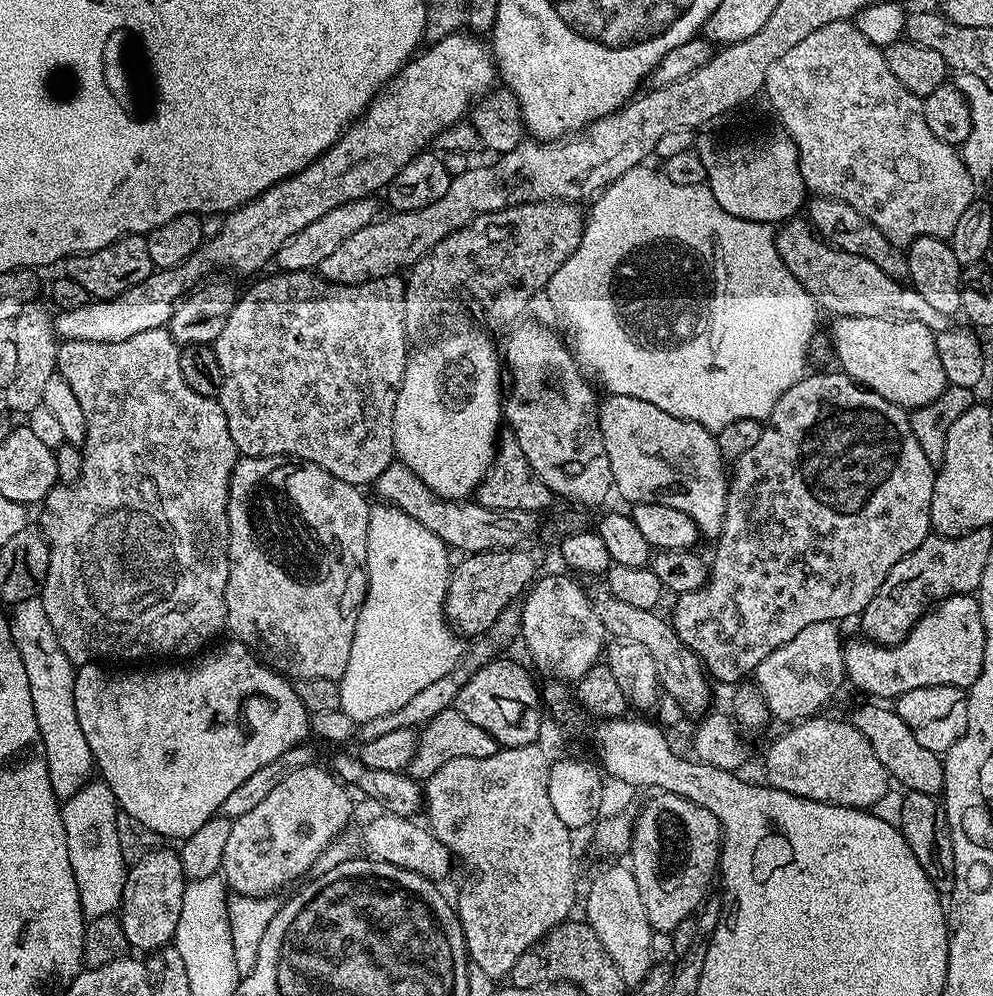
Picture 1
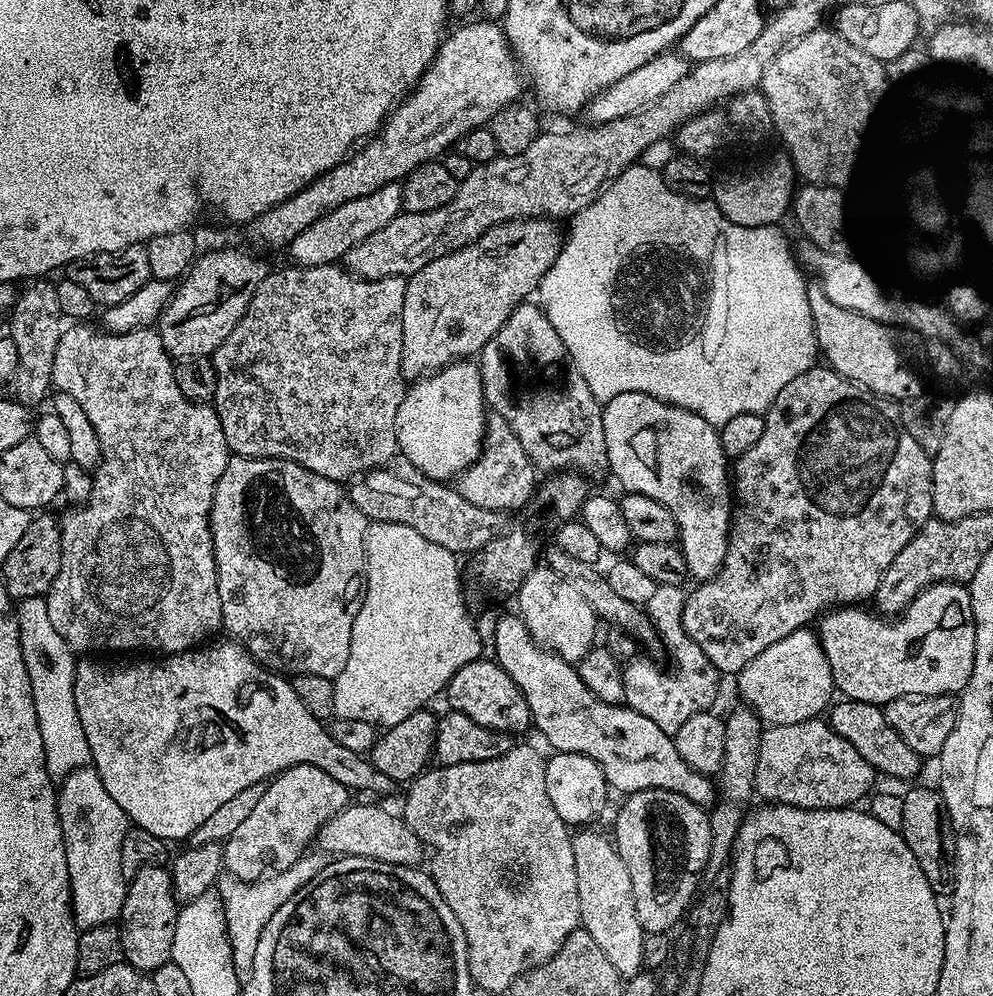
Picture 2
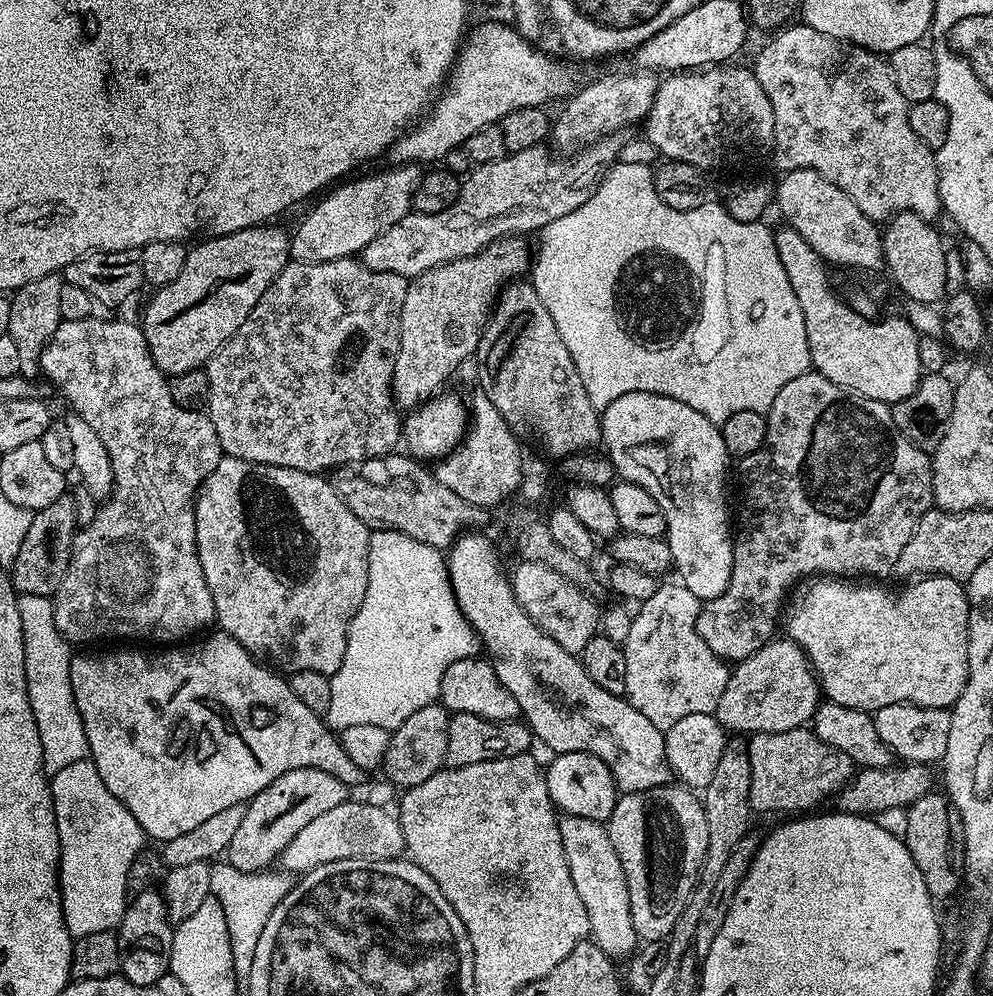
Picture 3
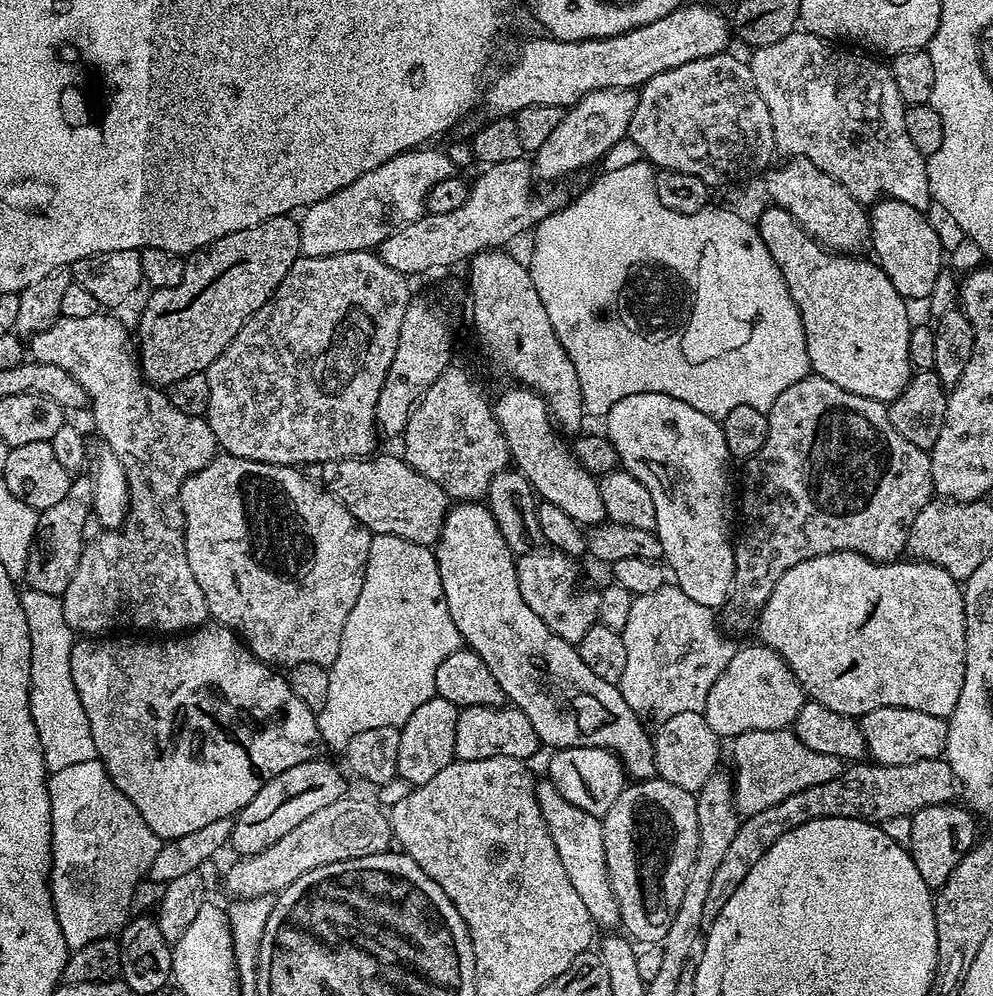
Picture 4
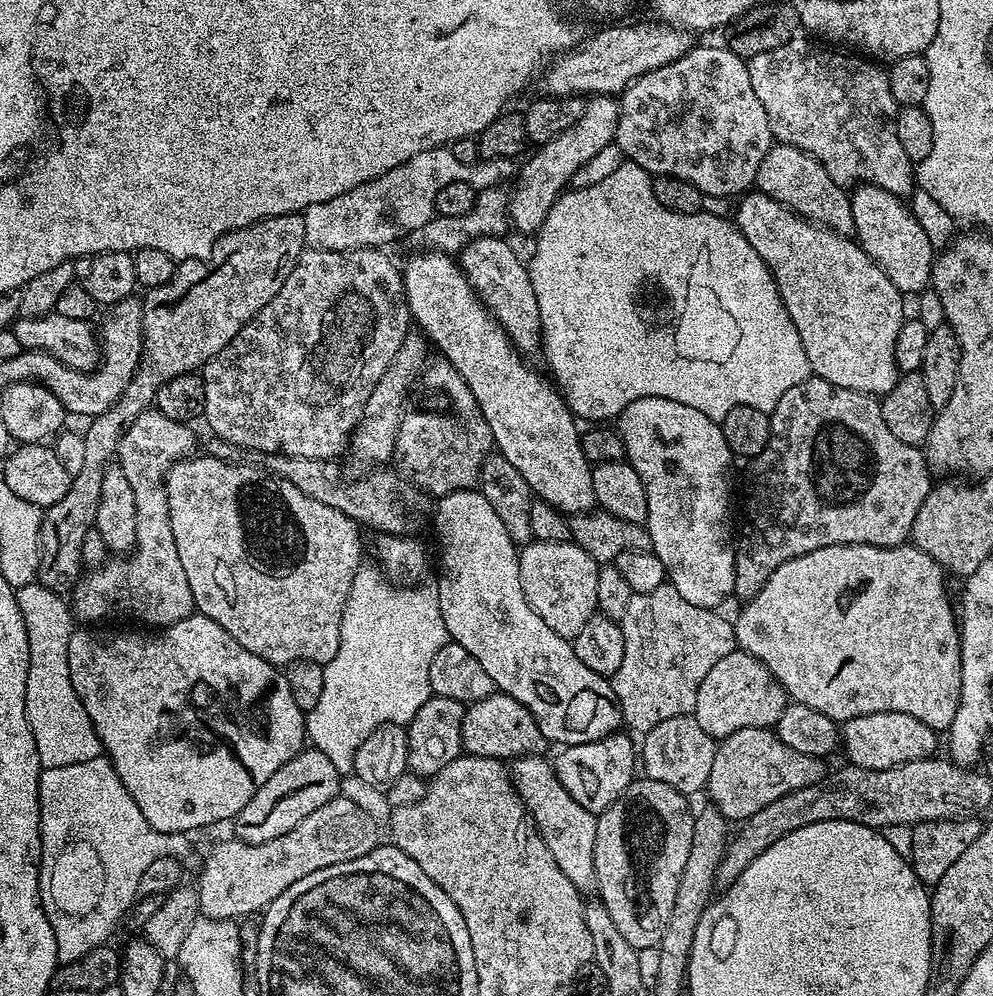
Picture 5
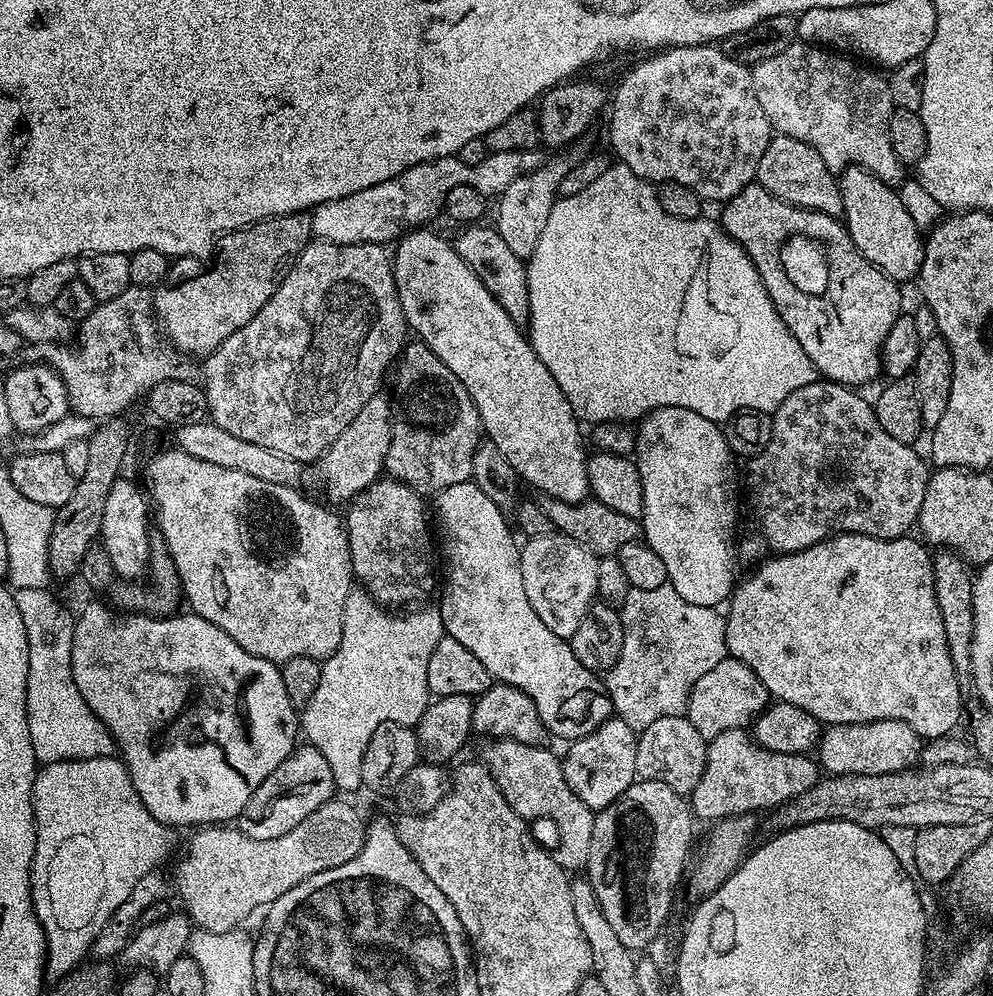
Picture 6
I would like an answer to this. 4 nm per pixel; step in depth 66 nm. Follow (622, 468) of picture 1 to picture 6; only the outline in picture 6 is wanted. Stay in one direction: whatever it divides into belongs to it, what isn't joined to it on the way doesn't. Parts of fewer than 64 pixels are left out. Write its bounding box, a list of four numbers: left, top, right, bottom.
[634,406,738,606]

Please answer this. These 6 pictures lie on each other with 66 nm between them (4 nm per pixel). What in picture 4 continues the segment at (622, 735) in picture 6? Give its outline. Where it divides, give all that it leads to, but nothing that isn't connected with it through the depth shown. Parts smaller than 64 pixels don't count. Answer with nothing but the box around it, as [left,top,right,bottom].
[546,748,626,818]

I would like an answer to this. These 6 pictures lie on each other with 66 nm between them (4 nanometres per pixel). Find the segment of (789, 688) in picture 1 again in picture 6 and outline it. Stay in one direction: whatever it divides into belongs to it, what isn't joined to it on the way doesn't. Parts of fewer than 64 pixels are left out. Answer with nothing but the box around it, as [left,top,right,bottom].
[686,658,769,741]

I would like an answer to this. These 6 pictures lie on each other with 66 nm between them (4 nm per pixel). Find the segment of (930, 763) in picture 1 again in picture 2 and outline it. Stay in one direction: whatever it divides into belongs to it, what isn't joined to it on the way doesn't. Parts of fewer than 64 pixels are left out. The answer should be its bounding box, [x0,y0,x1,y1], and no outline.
[826,698,922,780]

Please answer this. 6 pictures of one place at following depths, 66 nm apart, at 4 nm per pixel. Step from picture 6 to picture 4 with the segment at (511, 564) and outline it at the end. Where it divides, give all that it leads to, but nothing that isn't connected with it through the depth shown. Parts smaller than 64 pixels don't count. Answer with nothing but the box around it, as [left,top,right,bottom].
[435,502,656,781]

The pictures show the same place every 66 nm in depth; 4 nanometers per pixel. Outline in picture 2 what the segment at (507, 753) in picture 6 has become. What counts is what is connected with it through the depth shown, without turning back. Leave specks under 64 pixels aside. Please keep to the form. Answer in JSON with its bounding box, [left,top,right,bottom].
[572,830,646,978]

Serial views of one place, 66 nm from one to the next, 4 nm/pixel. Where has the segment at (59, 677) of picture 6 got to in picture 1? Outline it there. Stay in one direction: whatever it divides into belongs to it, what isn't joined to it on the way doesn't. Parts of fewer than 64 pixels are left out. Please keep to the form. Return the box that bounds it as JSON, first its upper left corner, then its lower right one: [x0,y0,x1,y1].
[10,596,94,802]

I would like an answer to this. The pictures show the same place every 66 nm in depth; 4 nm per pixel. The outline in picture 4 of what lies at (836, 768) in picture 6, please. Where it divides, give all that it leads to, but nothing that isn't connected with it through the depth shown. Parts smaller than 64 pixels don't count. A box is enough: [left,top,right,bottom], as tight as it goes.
[858,706,948,766]

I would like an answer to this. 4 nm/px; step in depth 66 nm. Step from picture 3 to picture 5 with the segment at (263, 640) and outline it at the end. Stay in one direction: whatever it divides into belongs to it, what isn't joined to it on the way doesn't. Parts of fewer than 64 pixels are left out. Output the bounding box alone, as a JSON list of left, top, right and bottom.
[164,454,362,666]

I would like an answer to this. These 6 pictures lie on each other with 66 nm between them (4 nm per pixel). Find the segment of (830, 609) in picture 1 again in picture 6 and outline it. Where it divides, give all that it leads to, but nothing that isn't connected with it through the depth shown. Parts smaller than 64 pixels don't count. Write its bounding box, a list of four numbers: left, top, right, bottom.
[738,378,930,562]

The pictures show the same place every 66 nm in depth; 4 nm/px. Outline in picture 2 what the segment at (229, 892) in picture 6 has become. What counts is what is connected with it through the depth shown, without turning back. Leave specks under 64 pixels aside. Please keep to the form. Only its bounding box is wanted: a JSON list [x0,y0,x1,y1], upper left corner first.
[315,803,422,868]

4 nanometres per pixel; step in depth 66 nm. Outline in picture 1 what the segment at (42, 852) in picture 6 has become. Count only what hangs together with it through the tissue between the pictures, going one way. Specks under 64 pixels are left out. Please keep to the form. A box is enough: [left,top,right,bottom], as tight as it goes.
[60,778,126,920]

